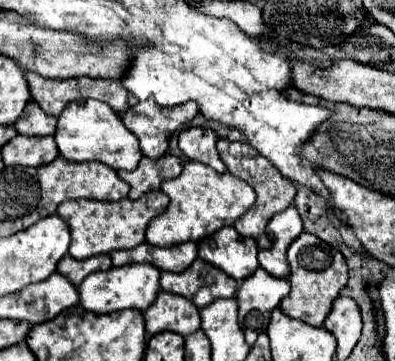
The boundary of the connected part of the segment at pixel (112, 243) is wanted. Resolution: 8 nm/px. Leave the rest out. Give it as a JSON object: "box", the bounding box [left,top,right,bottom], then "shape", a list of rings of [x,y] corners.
{"box":[57,191,169,259],"shape":[[[149,191],[137,201],[129,197],[119,201],[97,201],[97,199],[67,199],[59,205],[57,215],[63,217],[71,229],[69,255],[75,259],[87,259],[99,253],[111,253],[115,249],[133,249],[145,243],[147,225],[153,217],[159,217],[169,207],[169,197],[163,191]]]}

